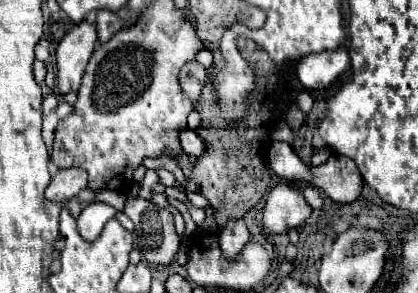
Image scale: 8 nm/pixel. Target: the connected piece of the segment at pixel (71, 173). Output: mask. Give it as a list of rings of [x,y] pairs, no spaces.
[[[59,169],[45,189],[45,199],[55,203],[65,203],[71,197],[77,197],[81,189],[87,187],[87,171],[83,169]]]

